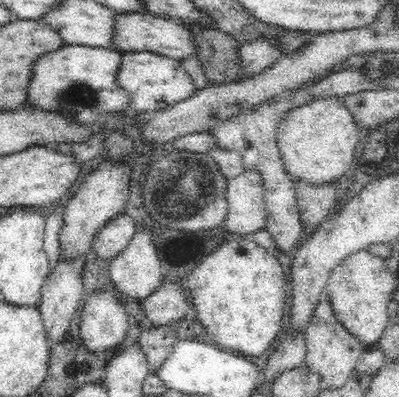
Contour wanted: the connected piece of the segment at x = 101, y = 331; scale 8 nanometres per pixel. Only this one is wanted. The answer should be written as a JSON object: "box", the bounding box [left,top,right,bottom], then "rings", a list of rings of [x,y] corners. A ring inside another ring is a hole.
{"box":[80,288,128,359],"rings":[[[105,288],[85,297],[80,311],[82,346],[96,356],[109,359],[128,331],[124,305],[111,288]]]}

